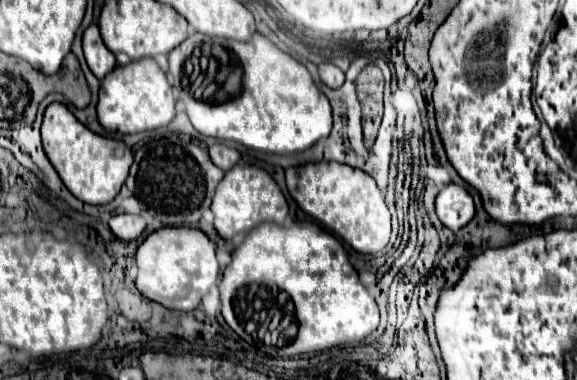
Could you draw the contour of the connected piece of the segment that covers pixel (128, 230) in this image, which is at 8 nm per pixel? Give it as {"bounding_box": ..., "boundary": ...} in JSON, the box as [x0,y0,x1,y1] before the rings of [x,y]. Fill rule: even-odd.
{"bounding_box":[109,214,145,242],"boundary":[[[117,214],[109,220],[109,226],[119,240],[131,242],[137,236],[141,236],[141,232],[145,230],[145,220],[141,216],[133,216],[133,214]]]}

